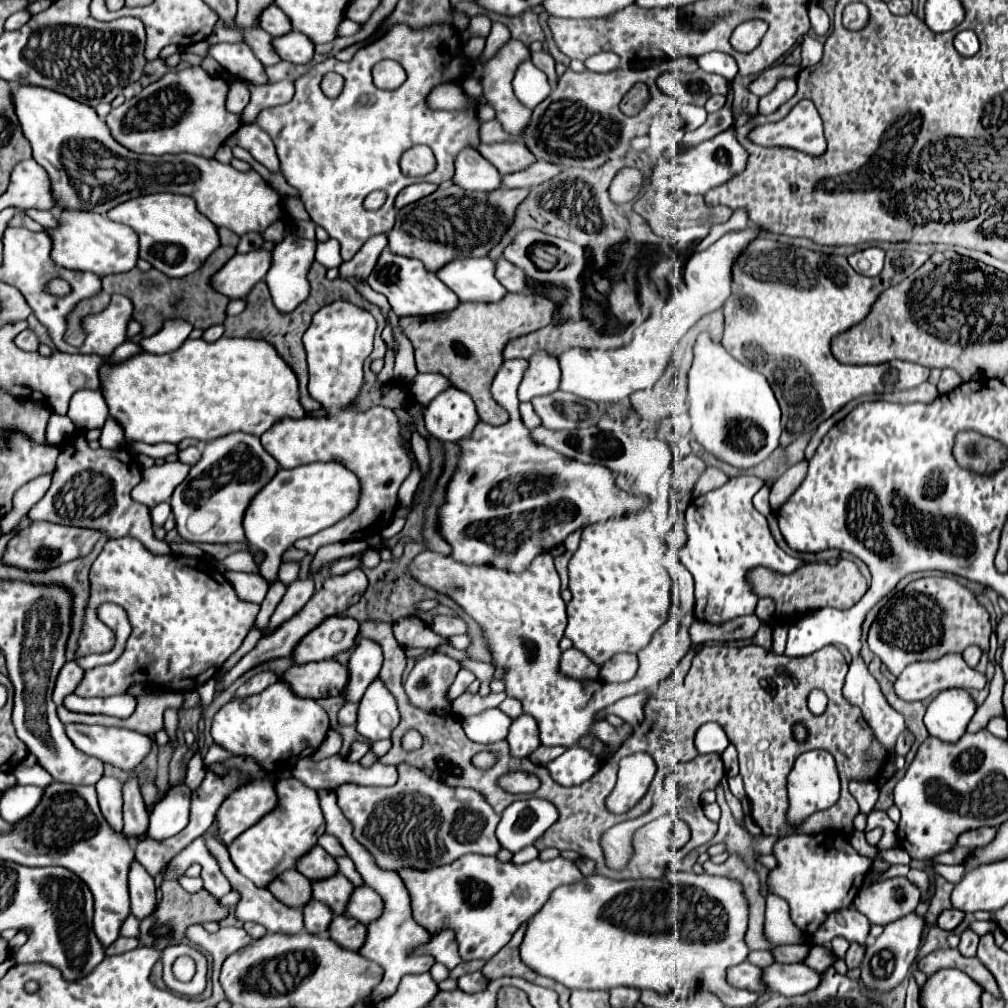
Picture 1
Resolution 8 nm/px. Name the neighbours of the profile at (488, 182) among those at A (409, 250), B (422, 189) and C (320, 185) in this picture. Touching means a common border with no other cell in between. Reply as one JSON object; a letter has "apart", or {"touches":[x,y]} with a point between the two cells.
{"A":{"touches":[476,190]},"B":"apart","C":{"touches":[456,157]}}

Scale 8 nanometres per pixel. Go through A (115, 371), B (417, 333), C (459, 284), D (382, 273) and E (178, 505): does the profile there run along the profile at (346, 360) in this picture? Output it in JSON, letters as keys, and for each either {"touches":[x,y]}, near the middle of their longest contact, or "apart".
{"A":{"touches":[281,418]},"B":"apart","C":"apart","D":"apart","E":{"touches":[269,452]}}

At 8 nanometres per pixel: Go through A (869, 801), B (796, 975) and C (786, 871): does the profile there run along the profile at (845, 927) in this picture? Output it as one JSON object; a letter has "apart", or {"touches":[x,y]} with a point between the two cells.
{"A":"apart","B":"apart","C":{"touches":[827,916]}}

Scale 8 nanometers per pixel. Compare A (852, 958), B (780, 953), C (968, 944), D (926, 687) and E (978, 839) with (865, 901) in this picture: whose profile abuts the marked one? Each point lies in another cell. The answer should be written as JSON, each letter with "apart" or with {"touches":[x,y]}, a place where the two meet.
{"A":"apart","B":"apart","C":"apart","D":"apart","E":"apart"}

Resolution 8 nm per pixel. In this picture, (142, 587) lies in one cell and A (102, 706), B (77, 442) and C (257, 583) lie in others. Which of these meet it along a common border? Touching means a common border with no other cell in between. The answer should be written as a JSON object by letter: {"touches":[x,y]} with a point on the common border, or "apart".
{"A":{"touches":[98,696]},"B":{"touches":[143,545]},"C":{"touches":[236,593]}}

